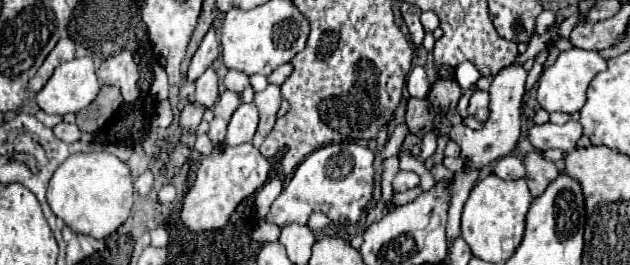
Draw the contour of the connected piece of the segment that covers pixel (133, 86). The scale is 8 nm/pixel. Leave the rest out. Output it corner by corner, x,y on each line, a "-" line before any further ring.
117,54
107,58
97,70
99,84
117,86
125,98
125,102
133,102
139,98
139,66
131,58
131,54

